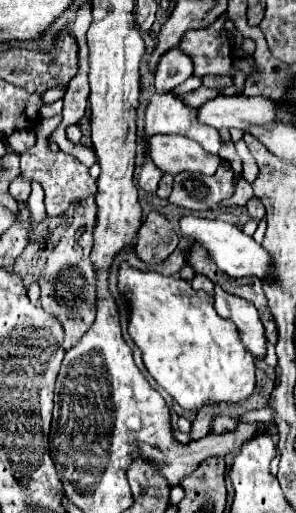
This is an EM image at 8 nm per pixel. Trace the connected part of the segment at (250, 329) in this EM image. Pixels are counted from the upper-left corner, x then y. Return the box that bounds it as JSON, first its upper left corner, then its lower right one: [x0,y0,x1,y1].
[214,285,266,359]

